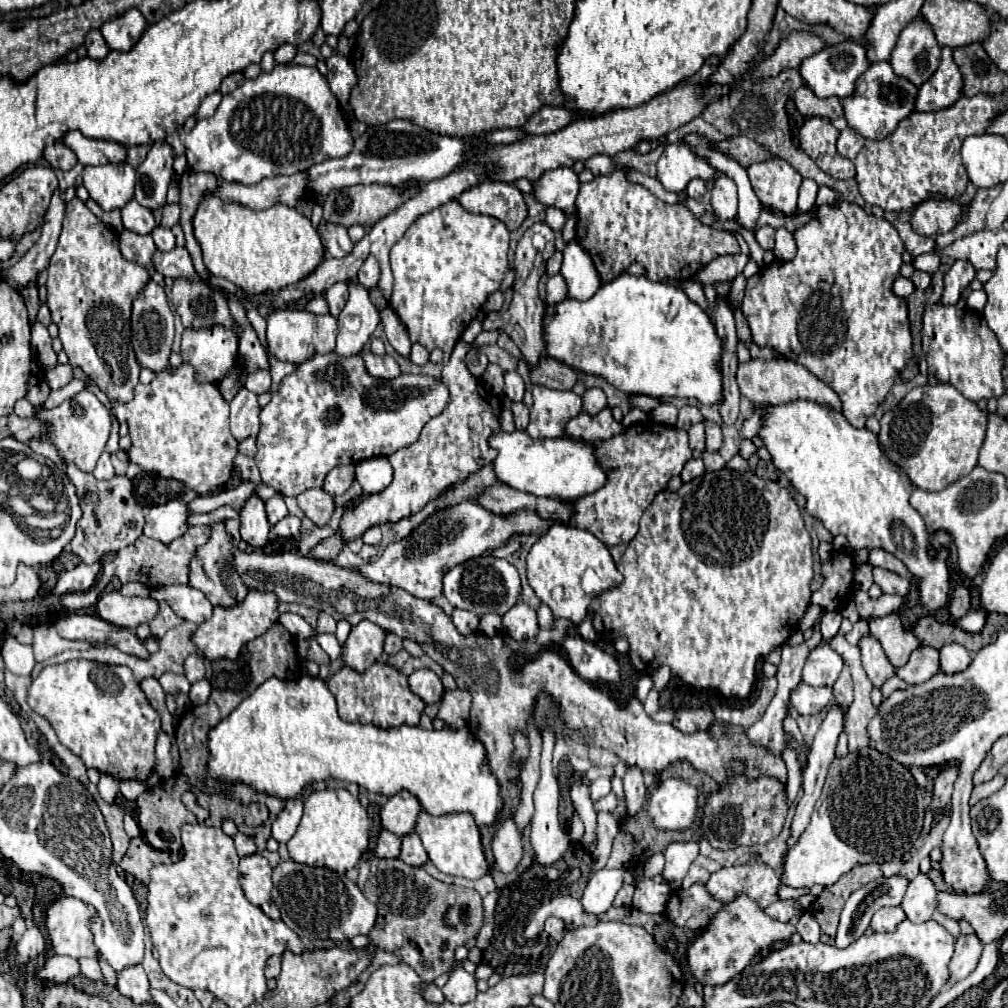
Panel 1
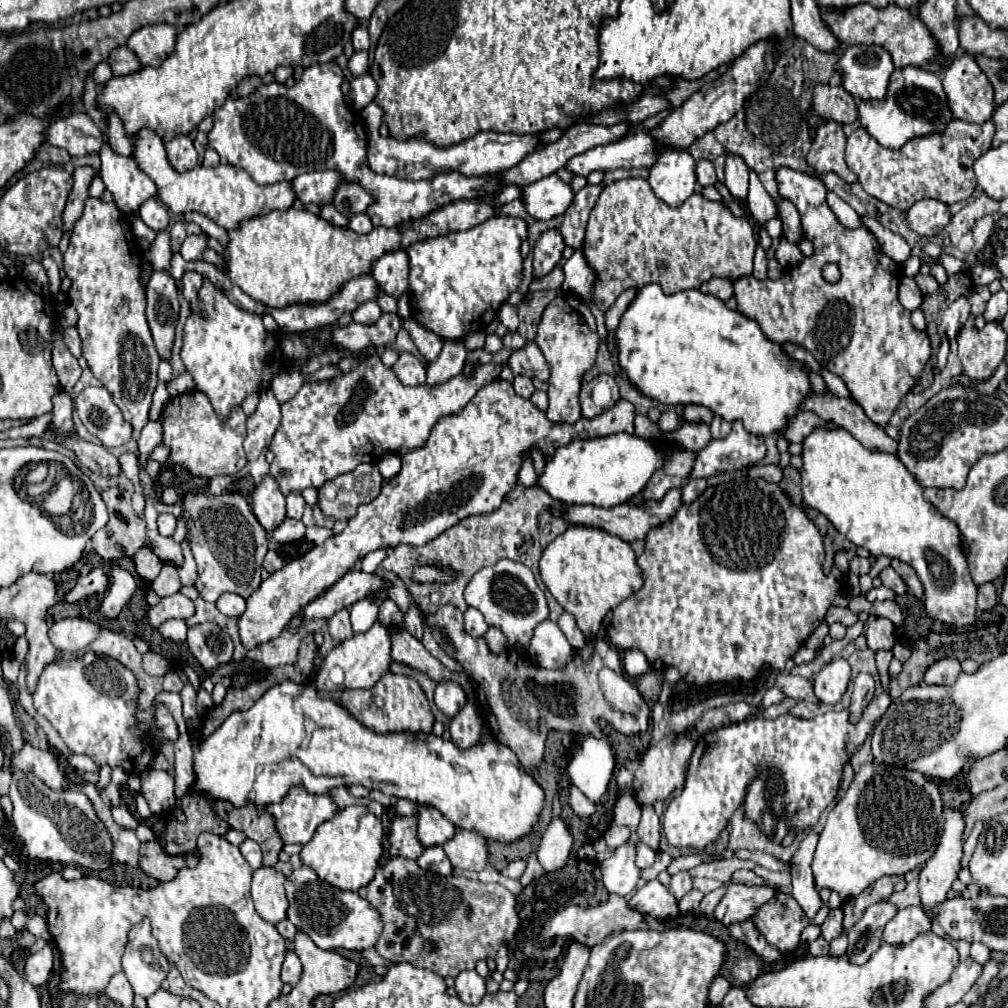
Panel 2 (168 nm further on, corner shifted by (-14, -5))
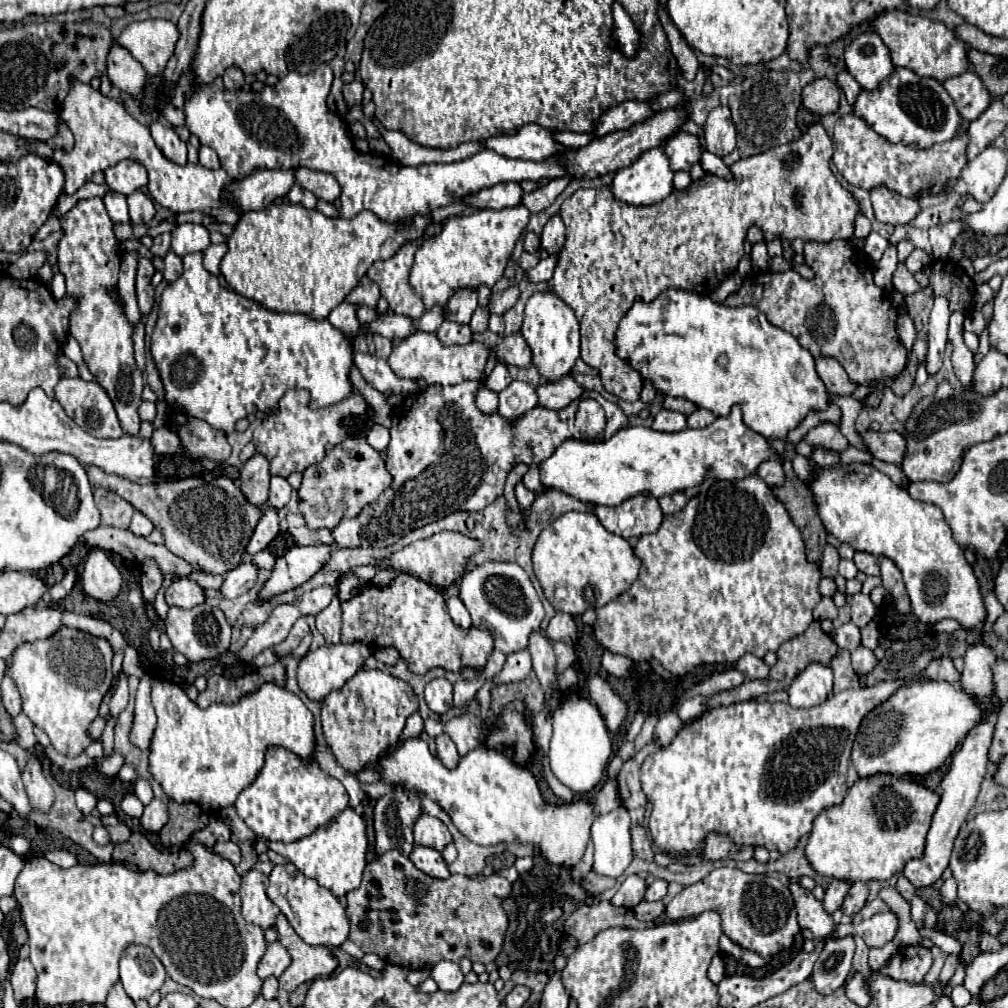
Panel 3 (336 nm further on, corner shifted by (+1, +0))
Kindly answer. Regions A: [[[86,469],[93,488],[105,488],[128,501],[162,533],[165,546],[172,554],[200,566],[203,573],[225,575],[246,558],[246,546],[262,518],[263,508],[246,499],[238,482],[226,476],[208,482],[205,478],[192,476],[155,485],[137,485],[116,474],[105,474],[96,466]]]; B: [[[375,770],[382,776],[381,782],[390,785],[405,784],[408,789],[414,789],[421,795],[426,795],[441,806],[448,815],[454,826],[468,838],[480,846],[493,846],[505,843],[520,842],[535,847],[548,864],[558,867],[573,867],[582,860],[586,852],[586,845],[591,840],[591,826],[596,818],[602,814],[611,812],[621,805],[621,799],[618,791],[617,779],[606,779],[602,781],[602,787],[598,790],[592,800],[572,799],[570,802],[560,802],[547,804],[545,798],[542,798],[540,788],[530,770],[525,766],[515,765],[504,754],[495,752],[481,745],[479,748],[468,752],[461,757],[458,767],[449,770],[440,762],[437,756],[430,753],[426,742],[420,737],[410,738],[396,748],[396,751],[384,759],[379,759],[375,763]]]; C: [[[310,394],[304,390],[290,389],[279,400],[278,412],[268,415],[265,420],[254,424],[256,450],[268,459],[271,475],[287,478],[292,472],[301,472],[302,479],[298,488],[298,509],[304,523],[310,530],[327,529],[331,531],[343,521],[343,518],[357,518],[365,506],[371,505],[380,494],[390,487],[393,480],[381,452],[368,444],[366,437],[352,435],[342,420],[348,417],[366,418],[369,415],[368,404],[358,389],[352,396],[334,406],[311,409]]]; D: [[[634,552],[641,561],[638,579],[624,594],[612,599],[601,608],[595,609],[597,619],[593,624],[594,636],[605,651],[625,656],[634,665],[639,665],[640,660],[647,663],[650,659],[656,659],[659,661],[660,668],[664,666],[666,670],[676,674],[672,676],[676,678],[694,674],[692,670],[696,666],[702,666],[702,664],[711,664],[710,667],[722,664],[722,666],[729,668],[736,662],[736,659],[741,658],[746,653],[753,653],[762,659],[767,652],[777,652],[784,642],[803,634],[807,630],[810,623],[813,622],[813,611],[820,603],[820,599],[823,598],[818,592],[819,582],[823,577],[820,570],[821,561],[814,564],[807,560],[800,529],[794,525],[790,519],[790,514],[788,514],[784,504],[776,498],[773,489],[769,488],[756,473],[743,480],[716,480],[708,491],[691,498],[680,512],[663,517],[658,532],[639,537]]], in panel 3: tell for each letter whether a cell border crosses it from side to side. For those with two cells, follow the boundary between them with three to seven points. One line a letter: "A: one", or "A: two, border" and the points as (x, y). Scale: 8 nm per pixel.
A: one
B: one
C: two, border (351, 435), (330, 446), (322, 459), (310, 465), (303, 473)
D: one

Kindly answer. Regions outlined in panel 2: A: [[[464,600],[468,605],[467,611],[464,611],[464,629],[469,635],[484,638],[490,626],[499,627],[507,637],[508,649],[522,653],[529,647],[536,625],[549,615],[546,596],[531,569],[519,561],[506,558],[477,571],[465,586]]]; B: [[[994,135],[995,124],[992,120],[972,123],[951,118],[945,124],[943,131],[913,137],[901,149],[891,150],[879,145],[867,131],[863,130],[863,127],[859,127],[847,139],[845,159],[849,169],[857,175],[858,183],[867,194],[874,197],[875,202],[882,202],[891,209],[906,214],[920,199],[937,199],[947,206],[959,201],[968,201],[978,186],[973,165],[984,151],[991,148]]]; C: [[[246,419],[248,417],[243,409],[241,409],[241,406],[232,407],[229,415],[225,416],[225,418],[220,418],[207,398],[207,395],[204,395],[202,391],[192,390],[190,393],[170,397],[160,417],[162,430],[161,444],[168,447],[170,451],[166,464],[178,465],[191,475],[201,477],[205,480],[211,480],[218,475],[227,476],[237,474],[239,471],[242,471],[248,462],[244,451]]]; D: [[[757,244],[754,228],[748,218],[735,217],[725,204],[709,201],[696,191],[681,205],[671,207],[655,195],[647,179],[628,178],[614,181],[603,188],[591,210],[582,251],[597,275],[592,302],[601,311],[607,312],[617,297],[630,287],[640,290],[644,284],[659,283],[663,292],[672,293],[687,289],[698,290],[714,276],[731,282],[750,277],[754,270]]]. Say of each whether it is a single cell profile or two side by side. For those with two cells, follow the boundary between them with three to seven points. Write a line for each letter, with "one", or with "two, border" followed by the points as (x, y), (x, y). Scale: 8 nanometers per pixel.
A: two, border (468, 607), (473, 606), (476, 608), (490, 625)
B: one
C: one
D: one

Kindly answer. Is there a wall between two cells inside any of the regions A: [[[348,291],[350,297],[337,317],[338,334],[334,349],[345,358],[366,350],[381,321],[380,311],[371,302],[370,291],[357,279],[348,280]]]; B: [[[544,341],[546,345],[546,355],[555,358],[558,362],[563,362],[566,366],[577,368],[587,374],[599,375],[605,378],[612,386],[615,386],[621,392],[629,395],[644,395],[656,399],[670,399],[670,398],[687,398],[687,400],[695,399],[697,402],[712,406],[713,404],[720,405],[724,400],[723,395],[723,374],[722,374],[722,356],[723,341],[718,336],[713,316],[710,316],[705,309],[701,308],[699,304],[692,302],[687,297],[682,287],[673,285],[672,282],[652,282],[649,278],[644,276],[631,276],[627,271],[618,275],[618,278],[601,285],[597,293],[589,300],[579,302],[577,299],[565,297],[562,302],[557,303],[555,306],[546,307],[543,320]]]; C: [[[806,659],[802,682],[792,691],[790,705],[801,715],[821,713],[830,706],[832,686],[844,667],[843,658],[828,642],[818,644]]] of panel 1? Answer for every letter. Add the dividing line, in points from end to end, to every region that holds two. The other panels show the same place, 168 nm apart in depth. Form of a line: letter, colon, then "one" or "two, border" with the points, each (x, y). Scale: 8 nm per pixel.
A: one
B: one
C: two, border (802, 682), (814, 687), (830, 687)

